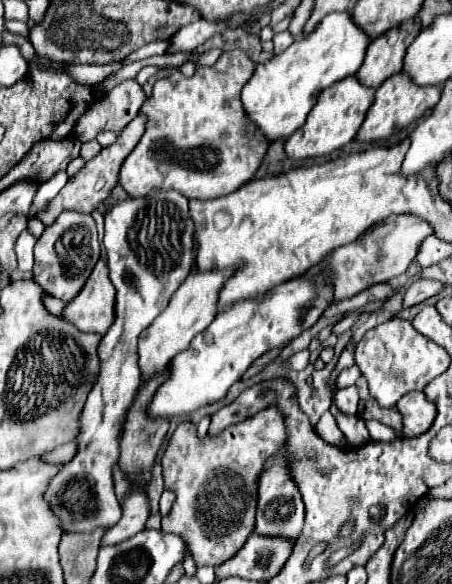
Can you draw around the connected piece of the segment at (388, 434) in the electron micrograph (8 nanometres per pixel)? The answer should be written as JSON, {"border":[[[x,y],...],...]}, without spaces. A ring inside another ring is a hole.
{"border":[[[368,420],[366,428],[370,432],[370,438],[376,440],[376,442],[390,442],[390,440],[394,440],[398,436],[394,428],[388,428],[386,424],[382,424],[378,420]]]}

